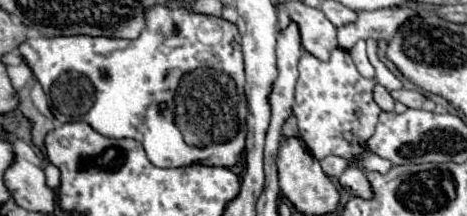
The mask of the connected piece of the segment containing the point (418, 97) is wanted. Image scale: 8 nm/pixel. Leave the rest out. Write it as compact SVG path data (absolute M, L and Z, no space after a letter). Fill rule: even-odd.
M400 89L400 91L392 91L390 93L396 101L404 103L406 107L414 107L414 109L426 109L426 111L434 111L434 101L428 99L426 95L418 93L418 91L408 91L408 89Z

